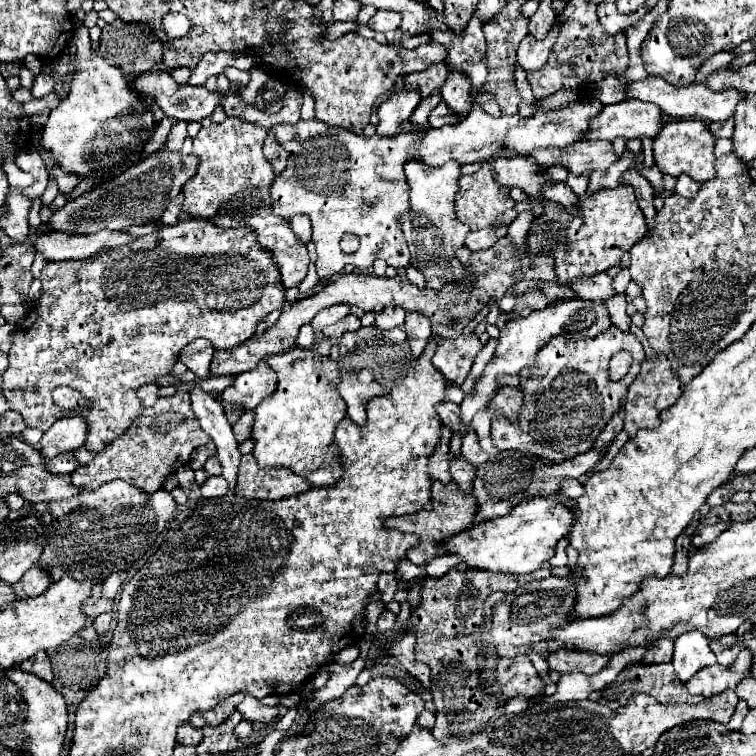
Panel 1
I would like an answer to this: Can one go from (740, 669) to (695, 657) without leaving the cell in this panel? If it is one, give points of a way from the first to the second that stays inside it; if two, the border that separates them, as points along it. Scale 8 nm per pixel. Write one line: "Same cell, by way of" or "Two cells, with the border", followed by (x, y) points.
Two cells, with the border (685, 684), (690, 679), (693, 679), (693, 676), (696, 673), (699, 673), (704, 667), (715, 665), (717, 662)

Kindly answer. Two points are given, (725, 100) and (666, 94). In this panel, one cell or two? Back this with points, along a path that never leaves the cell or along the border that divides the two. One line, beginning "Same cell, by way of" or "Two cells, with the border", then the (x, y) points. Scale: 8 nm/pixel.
Same cell, by way of (697, 105)

